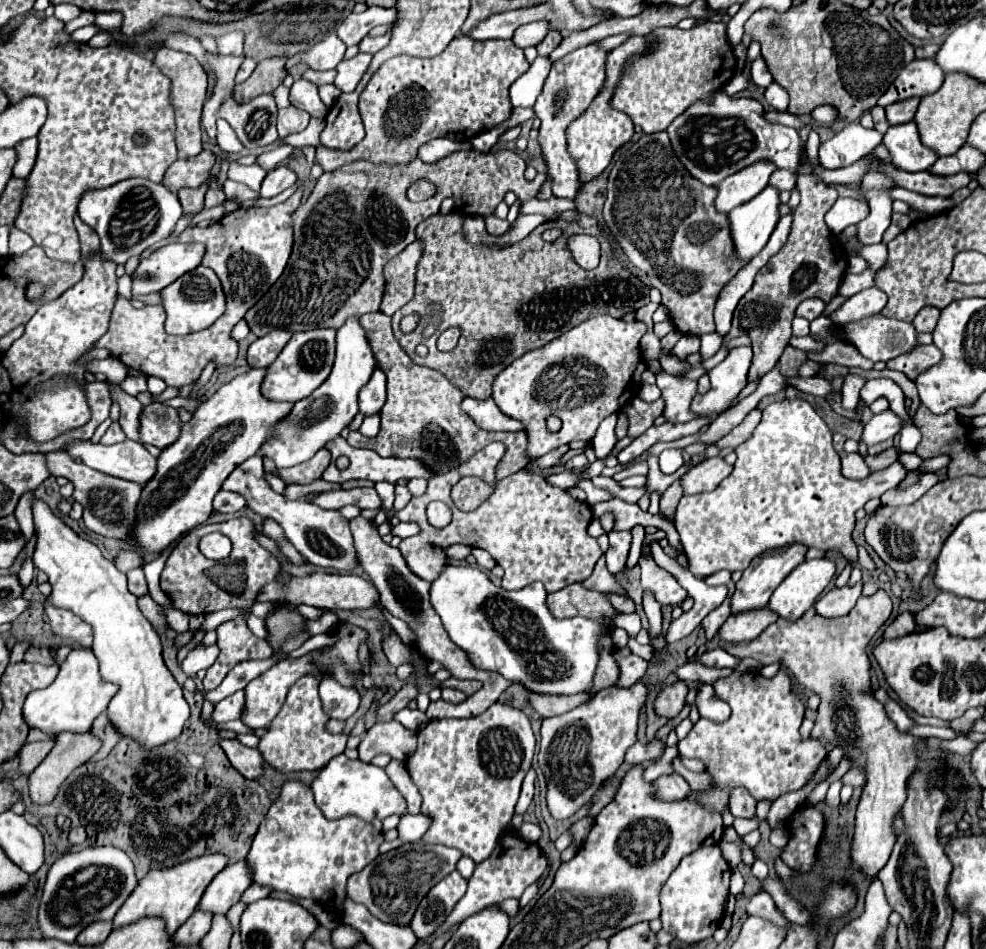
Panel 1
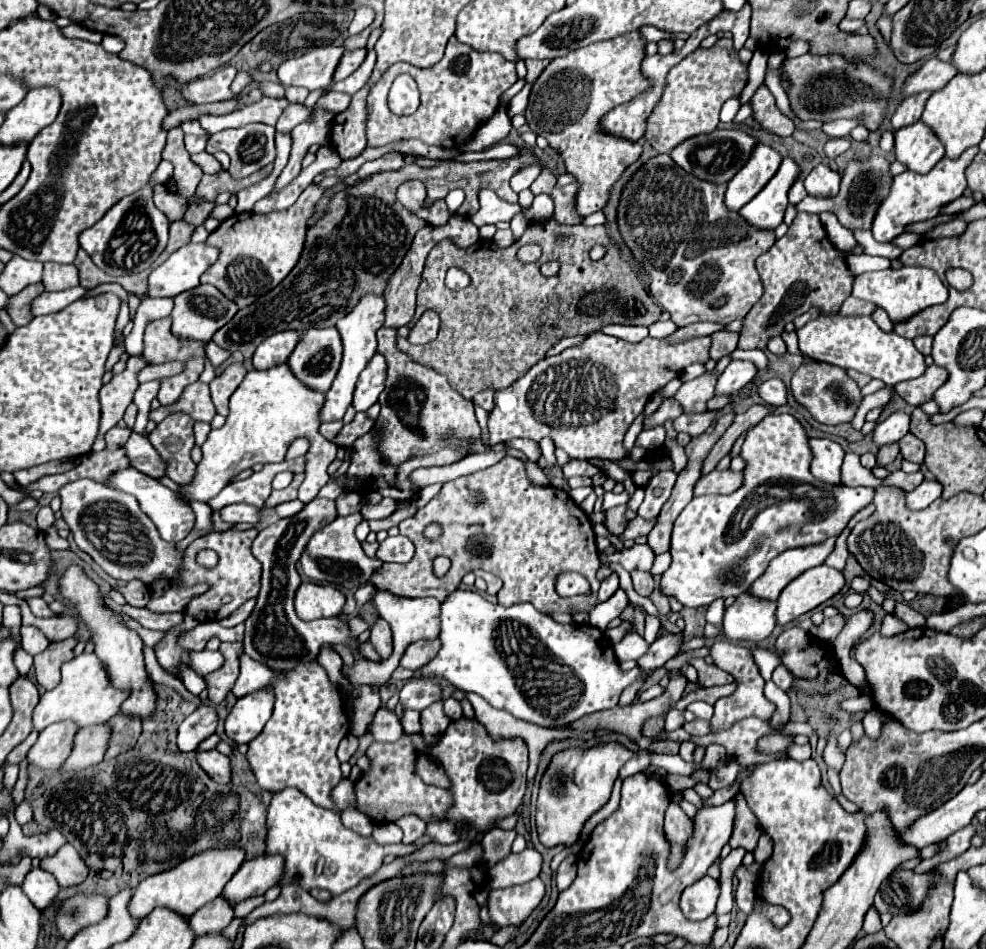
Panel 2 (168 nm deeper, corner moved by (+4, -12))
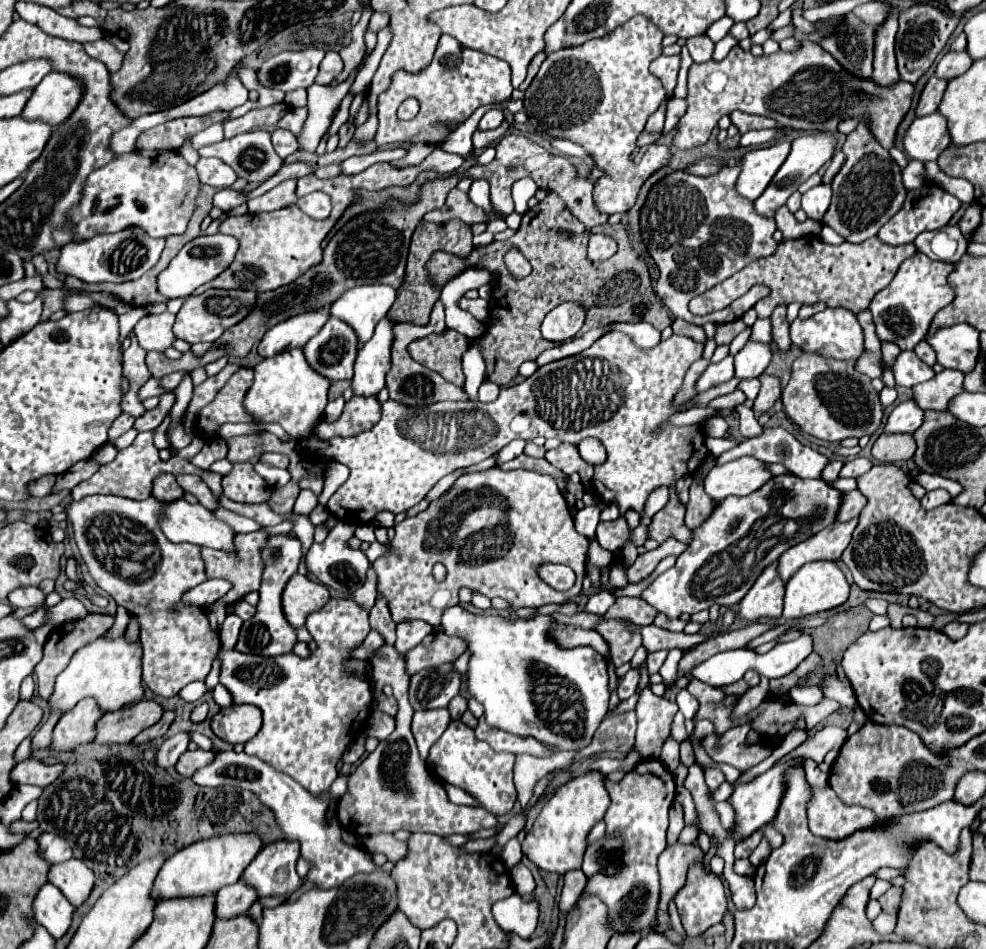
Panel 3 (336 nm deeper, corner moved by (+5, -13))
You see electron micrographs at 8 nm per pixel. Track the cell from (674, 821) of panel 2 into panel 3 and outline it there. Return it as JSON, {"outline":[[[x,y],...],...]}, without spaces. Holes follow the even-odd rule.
{"outline":[[[680,843],[668,845],[660,857],[658,857],[658,871],[660,871],[660,917],[656,931],[666,931],[670,927],[668,917],[668,901],[680,891],[686,883],[686,873],[690,865],[700,861],[704,857],[704,851],[698,847],[698,843]]]}

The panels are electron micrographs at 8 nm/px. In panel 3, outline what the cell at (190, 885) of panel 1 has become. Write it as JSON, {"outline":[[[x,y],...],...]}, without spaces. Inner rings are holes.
{"outline":[[[234,833],[224,837],[212,837],[208,841],[196,841],[188,845],[174,857],[170,857],[160,875],[156,875],[152,895],[156,899],[174,899],[174,897],[204,897],[216,895],[224,885],[232,885],[240,879],[242,871],[262,849],[262,841],[254,833]]]}

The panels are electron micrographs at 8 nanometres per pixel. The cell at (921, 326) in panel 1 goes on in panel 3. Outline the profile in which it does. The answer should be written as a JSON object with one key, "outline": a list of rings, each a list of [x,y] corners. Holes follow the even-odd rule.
{"outline":[[[920,341],[920,345],[916,345],[916,355],[924,361],[924,363],[928,363],[930,367],[936,363],[936,353],[934,353],[934,349],[926,343],[926,341]]]}

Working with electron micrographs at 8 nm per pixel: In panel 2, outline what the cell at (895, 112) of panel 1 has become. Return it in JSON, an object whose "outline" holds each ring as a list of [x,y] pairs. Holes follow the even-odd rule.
{"outline":[[[919,92],[919,94],[911,94],[909,98],[905,98],[891,118],[891,124],[895,126],[895,130],[917,122],[923,114],[923,108],[925,108],[925,102],[929,100],[929,96],[931,96],[929,92]]]}

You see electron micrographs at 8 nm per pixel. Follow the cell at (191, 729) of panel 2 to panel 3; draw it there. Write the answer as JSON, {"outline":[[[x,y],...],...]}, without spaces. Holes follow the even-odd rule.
{"outline":[[[180,731],[174,737],[166,739],[156,753],[156,763],[164,769],[172,769],[180,759],[180,755],[188,749],[188,743],[190,743],[190,731]]]}

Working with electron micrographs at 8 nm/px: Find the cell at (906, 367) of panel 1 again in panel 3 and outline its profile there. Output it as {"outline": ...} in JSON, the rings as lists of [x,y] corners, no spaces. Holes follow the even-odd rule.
{"outline":[[[944,369],[936,377],[932,377],[932,381],[924,381],[920,385],[914,385],[912,399],[916,401],[916,405],[920,405],[920,409],[944,411],[948,401],[954,395],[962,393],[962,381],[964,381],[964,375],[960,371]]]}

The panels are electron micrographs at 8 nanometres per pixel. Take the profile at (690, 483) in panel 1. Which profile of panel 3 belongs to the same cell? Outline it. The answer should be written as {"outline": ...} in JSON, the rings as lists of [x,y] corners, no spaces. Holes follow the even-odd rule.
{"outline":[[[740,457],[726,465],[714,465],[704,479],[704,489],[714,501],[720,501],[730,495],[748,495],[762,487],[770,477],[772,475],[762,461]]]}

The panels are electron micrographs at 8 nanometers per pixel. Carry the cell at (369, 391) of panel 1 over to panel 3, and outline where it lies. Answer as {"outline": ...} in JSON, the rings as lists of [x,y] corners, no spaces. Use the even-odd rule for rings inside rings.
{"outline":[[[384,317],[376,325],[374,337],[360,349],[354,363],[352,393],[360,397],[374,397],[386,385],[386,373],[390,369],[390,343],[392,343],[392,321]]]}

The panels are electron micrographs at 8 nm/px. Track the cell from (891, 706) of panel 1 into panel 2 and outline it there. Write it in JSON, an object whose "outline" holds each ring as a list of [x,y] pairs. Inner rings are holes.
{"outline":[[[869,710],[867,714],[865,714],[865,718],[863,718],[863,726],[865,726],[865,734],[869,736],[869,738],[877,738],[879,736],[879,730],[881,730],[881,724],[879,724],[879,714],[877,712],[873,712],[873,710]]]}

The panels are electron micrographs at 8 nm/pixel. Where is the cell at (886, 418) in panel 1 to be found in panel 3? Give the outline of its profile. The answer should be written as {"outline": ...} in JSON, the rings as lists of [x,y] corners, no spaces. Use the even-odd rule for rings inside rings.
{"outline":[[[912,399],[904,401],[890,413],[884,433],[914,433],[922,425],[922,415],[924,411]]]}

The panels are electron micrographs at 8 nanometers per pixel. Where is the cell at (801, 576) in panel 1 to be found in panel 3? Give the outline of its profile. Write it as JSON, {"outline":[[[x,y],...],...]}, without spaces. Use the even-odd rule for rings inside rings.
{"outline":[[[816,561],[816,563],[806,563],[796,571],[796,575],[786,583],[786,595],[784,595],[784,619],[798,619],[806,617],[812,613],[828,611],[832,607],[842,605],[848,599],[850,585],[844,577],[844,573],[836,567],[834,561]]]}

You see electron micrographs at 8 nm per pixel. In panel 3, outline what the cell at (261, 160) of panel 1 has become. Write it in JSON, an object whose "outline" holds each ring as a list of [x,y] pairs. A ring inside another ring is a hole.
{"outline":[[[350,92],[346,94],[344,99],[342,100],[342,103],[340,105],[340,109],[338,113],[336,114],[333,122],[332,122],[332,127],[330,127],[329,132],[327,133],[327,137],[329,138],[330,136],[338,133],[340,127],[348,122],[349,120],[349,108],[350,105],[353,101],[352,95],[350,95]]]}

